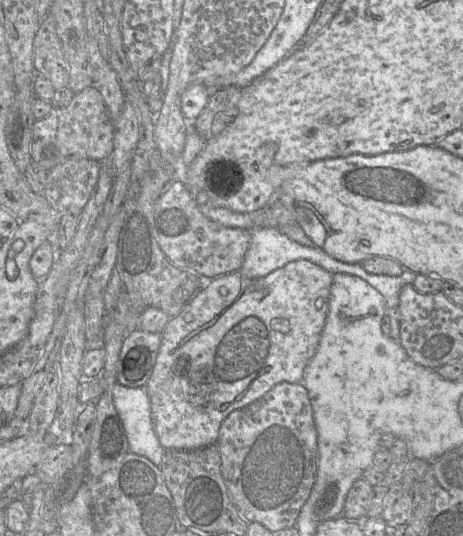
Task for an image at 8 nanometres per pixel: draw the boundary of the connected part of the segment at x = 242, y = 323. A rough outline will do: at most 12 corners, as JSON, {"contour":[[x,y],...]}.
{"contour":[[332,273],[215,277],[146,383],[165,450],[303,382]]}

